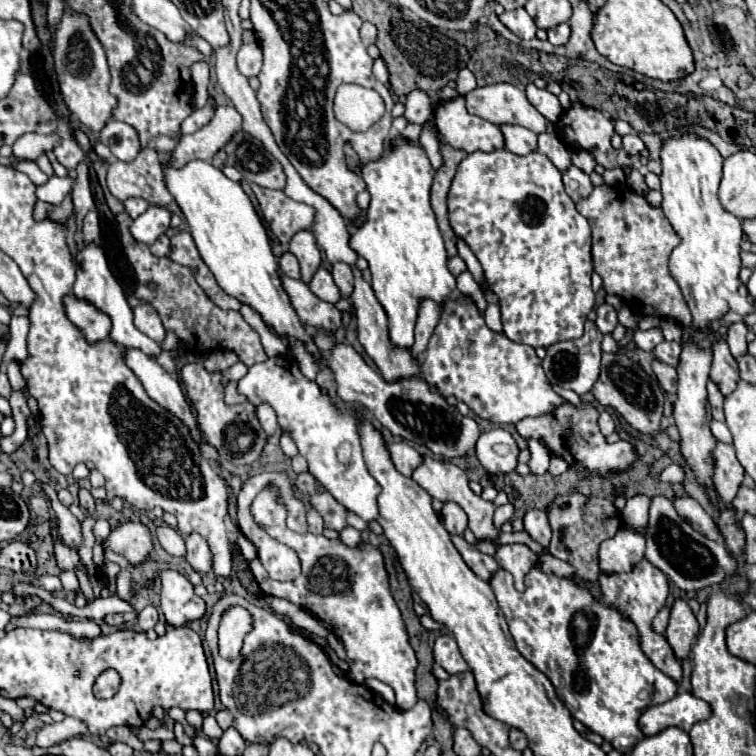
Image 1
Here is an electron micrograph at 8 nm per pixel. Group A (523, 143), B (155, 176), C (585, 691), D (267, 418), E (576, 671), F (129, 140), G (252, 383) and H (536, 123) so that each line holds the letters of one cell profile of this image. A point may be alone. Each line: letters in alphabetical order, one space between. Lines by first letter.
A
B
C E
D
F
G
H

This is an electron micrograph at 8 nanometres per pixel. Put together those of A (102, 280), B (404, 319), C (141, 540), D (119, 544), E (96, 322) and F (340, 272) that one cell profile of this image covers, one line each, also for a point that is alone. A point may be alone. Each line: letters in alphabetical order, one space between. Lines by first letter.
A
B
C D
E
F

